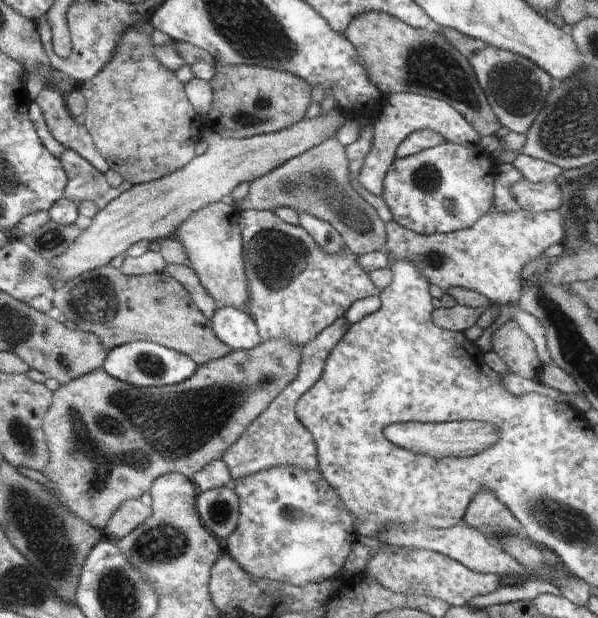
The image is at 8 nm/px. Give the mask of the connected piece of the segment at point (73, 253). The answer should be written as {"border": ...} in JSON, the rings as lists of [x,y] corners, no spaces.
{"border":[[[335,108],[323,116],[299,120],[283,130],[248,138],[225,139],[215,132],[205,132],[202,139],[207,142],[207,152],[195,156],[184,168],[162,179],[126,186],[118,198],[98,210],[91,224],[82,230],[71,248],[61,256],[51,258],[59,280],[64,283],[79,274],[109,265],[113,258],[123,254],[135,242],[159,242],[174,238],[179,222],[191,218],[195,210],[211,202],[227,201],[239,184],[251,182],[321,144],[325,138],[336,134],[342,126],[341,119],[345,120]]]}

